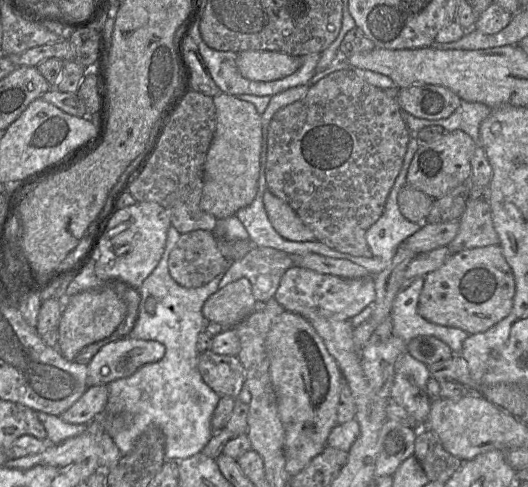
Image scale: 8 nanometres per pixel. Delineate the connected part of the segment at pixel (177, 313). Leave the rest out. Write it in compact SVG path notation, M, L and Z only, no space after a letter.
M173 226L169 227L160 261L139 288L138 316L129 334L129 337L134 339L160 342L165 347L165 354L158 362L140 367L131 376L107 384L108 401L103 413L100 415L101 425L122 455L128 454L133 449L138 437L150 426L157 426L166 437L165 461L180 462L192 457L201 452L214 435L211 429L211 418L221 397L206 385L198 371L199 352L196 345L198 335L203 331L207 322L202 314L202 307L205 301L220 289L219 283L225 272L221 272L201 287L186 288L178 284L169 274L168 260L180 235Z

